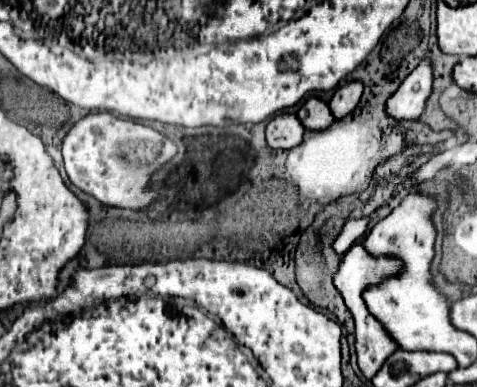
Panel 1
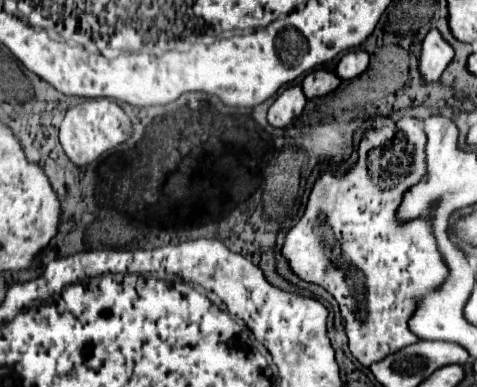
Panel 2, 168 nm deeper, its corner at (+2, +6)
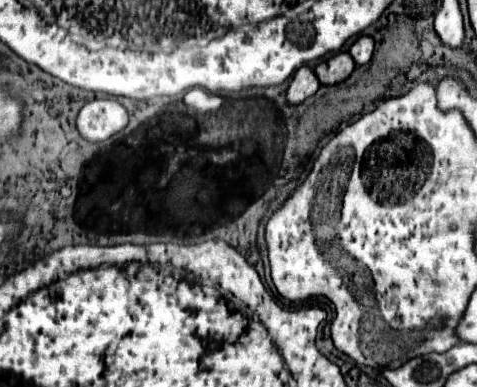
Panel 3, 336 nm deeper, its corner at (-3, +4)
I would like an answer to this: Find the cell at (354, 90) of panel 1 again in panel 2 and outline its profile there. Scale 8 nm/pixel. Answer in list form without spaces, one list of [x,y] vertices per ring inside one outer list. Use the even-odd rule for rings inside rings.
[[[352,50],[346,56],[342,56],[342,60],[336,66],[336,76],[346,82],[352,78],[358,78],[360,74],[364,74],[364,70],[368,68],[368,54],[362,50]]]

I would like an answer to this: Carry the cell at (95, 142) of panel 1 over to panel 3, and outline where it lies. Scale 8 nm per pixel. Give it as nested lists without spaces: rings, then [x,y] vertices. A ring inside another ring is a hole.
[[[95,98],[89,100],[79,116],[77,128],[79,134],[89,142],[101,142],[117,134],[127,126],[127,110],[113,98]]]

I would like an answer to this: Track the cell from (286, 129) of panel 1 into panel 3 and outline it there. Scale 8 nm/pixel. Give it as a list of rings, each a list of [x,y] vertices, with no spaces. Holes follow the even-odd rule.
[[[301,66],[301,68],[295,72],[295,76],[293,76],[291,84],[289,84],[287,102],[289,102],[289,104],[301,104],[305,98],[313,96],[313,94],[319,90],[319,86],[321,86],[321,84],[319,84],[319,80],[317,80],[313,68]]]

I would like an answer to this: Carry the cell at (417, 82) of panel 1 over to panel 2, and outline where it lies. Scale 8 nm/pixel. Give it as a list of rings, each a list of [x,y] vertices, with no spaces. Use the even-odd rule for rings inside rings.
[[[436,28],[430,30],[422,42],[422,54],[418,60],[418,72],[420,72],[422,80],[426,84],[438,82],[444,68],[452,60],[452,56],[454,56],[452,46],[442,40],[442,36]]]

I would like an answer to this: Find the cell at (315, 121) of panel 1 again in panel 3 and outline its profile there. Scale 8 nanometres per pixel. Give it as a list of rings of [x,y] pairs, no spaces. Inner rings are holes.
[[[339,52],[315,66],[315,74],[321,84],[339,84],[355,70],[355,62],[349,52]]]

